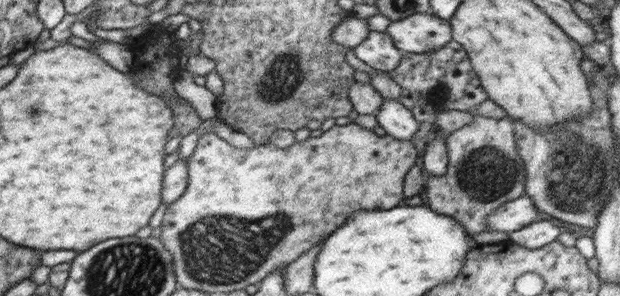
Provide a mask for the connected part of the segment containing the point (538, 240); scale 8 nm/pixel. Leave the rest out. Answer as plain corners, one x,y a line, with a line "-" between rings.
547,220
533,222
520,230
508,233
510,242
513,242
529,250
537,250
541,246
557,241
560,232
559,228

